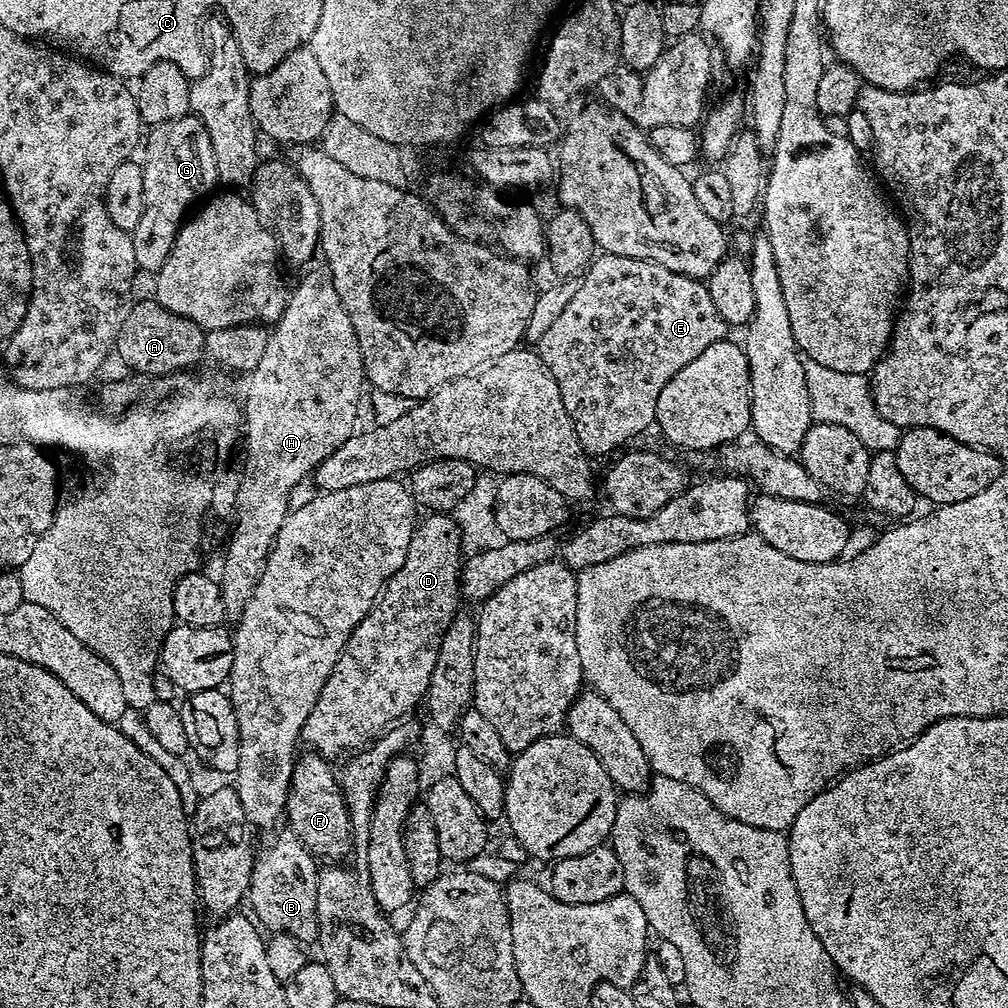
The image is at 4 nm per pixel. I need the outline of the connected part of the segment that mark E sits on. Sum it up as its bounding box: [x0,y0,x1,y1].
[538,254,726,458]

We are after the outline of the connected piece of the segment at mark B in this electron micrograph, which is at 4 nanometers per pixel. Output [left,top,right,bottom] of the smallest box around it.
[246,830,317,941]

